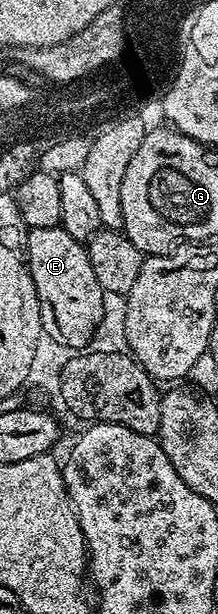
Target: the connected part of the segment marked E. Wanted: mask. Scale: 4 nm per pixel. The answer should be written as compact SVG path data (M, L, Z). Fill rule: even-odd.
M62 225L32 227L27 232L25 262L37 289L43 331L63 345L76 349L86 348L86 343L94 337L103 319L105 300L101 285L97 285L93 265L89 265L86 246L69 237Z

